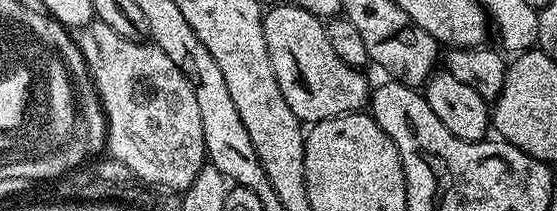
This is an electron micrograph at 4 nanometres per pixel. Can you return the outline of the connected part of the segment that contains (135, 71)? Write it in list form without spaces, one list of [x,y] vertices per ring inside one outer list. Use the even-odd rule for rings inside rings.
[[[85,24],[79,33],[78,43],[104,107],[104,119],[108,122],[106,148],[109,153],[112,151],[111,159],[130,163],[133,174],[145,178],[145,185],[172,194],[183,193],[206,163],[202,114],[198,110],[198,101],[194,99],[192,83],[182,74],[182,70],[178,70],[178,66],[174,66],[174,62],[170,62],[170,58],[166,58],[157,44],[122,38],[122,34],[114,34],[114,30],[105,24]]]

